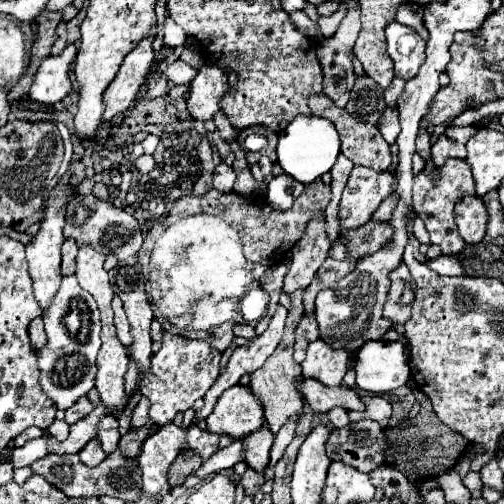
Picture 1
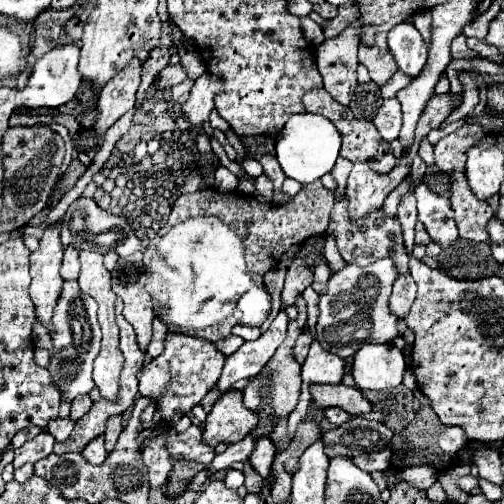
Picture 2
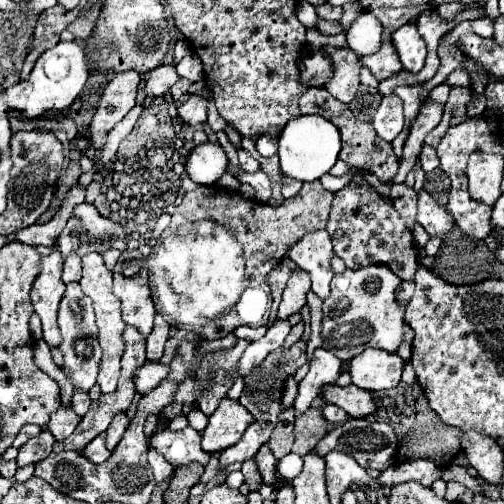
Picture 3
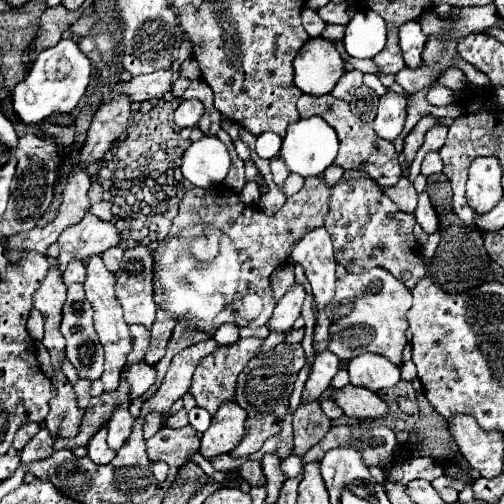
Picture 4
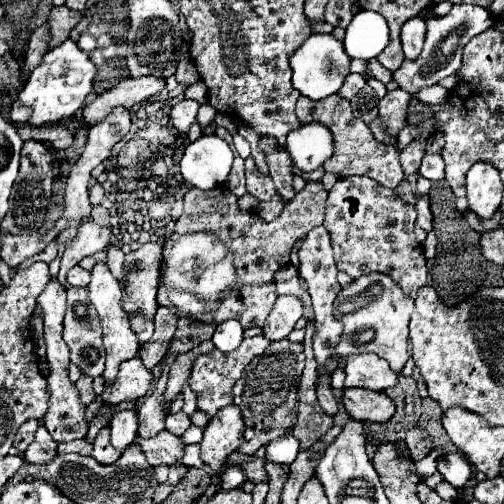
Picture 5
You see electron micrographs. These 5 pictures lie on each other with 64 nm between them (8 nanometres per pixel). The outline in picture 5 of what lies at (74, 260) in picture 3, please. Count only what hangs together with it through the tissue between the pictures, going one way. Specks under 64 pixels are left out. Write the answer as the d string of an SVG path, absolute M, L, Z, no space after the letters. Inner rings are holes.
M76 266L76 268L68 270L68 276L66 276L68 286L84 286L86 288L88 280L90 280L90 272L84 270L82 266Z

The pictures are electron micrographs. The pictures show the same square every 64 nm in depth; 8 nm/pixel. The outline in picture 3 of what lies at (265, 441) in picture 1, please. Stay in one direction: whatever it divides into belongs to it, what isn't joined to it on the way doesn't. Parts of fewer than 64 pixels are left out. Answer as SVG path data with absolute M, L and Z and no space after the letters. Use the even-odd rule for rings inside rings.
M264 444L264 448L260 448L260 452L256 452L254 462L258 464L262 480L266 484L274 484L276 482L276 458L274 458L274 454L272 454L268 444Z

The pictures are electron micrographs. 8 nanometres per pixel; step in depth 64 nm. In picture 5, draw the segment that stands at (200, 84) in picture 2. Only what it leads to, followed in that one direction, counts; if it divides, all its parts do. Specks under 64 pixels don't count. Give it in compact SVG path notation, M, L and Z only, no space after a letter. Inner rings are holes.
M180 100L172 112L170 112L170 120L172 124L180 130L180 132L188 132L190 126L196 122L196 114L198 114L200 104L196 100Z

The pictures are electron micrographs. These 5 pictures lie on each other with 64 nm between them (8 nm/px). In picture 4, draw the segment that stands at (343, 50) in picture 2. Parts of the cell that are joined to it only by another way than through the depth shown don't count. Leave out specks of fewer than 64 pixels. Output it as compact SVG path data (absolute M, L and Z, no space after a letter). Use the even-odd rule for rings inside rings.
M344 70L344 76L336 82L336 88L332 88L332 96L340 98L344 102L350 102L354 92L362 86L362 72L360 70Z

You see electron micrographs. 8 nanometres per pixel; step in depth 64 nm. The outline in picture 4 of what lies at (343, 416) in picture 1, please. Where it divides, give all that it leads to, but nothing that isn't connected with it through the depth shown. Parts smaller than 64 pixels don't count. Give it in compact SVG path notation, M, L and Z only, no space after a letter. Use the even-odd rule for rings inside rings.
M330 398L322 400L322 402L320 402L320 406L322 406L324 414L326 414L330 420L340 420L340 418L344 416L344 412L342 412L342 410L336 406L336 402L334 402L334 400L330 400Z

